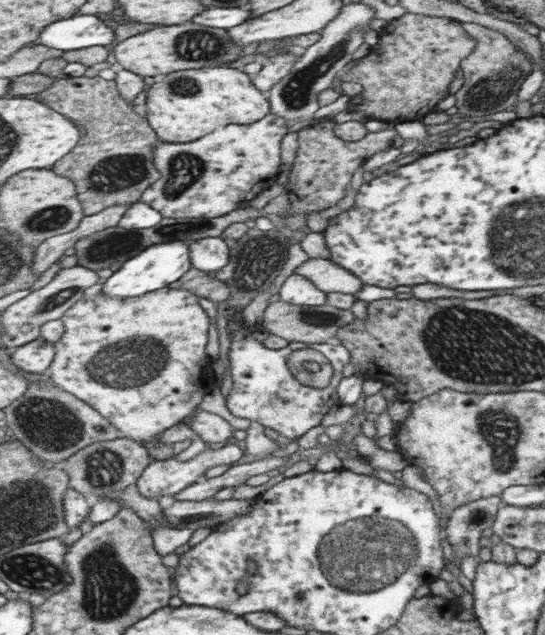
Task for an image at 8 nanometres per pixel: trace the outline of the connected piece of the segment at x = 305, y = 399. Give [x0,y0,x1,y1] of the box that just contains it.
[225,313,349,439]

